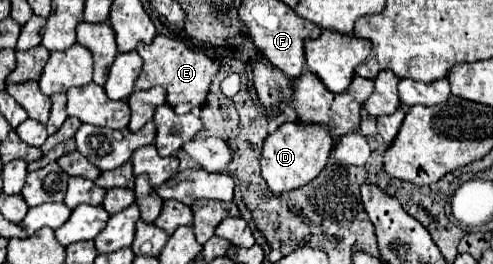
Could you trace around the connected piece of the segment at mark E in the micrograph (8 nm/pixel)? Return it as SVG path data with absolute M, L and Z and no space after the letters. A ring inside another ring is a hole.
M156 35L150 45L138 45L136 51L144 59L144 67L136 81L136 89L150 89L150 87L162 85L168 91L166 101L174 107L174 111L178 115L190 113L192 109L204 105L210 83L220 69L218 61L212 61L204 53L196 53L196 51L188 49L184 43L170 39L166 35Z

